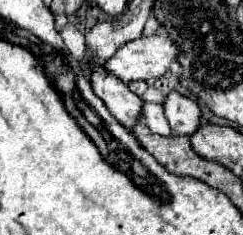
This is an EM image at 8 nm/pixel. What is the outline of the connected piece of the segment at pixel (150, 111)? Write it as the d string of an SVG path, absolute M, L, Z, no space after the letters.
M144 102L142 104L142 120L146 122L146 126L156 132L156 134L166 134L170 136L172 130L164 118L164 110L162 104L154 104L154 102Z

